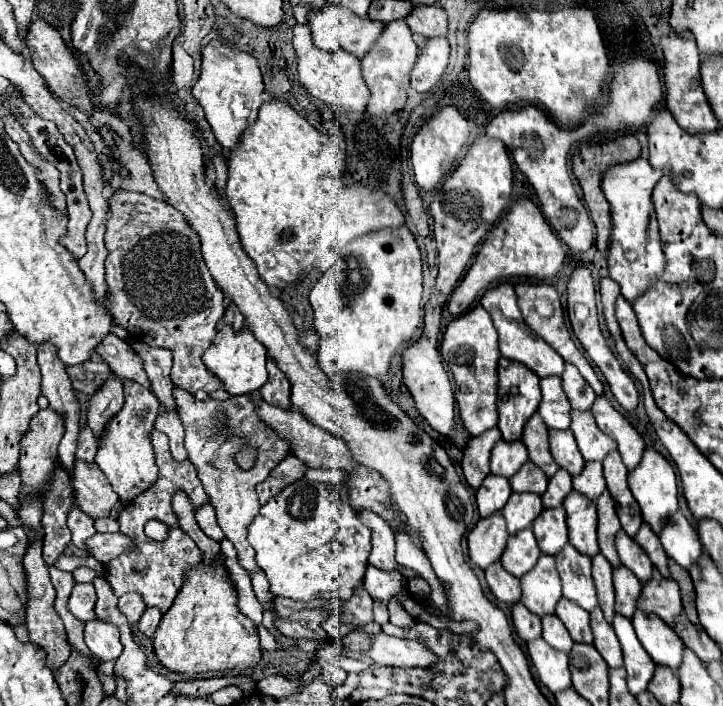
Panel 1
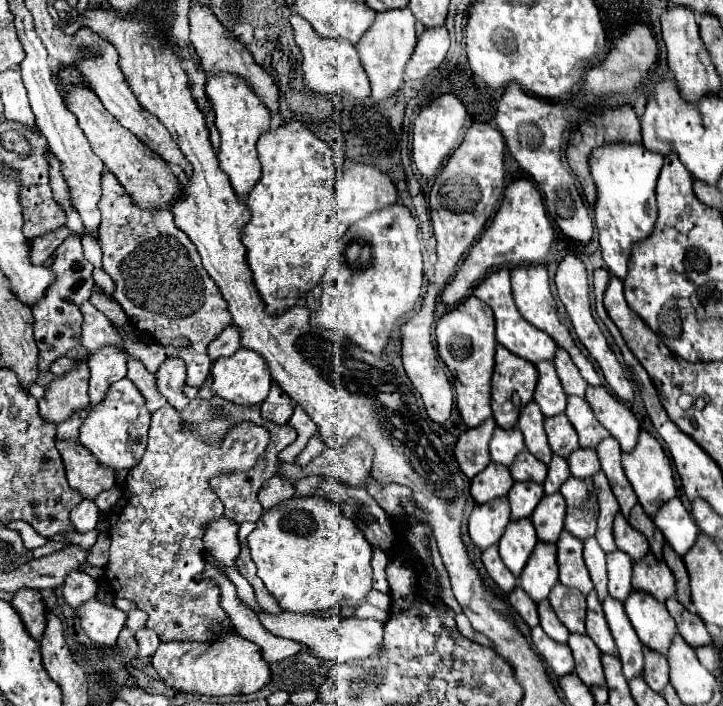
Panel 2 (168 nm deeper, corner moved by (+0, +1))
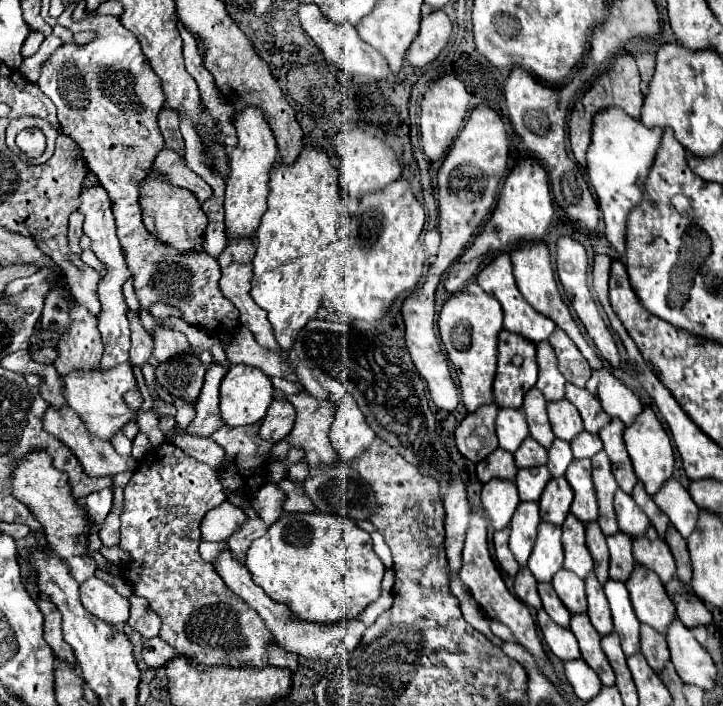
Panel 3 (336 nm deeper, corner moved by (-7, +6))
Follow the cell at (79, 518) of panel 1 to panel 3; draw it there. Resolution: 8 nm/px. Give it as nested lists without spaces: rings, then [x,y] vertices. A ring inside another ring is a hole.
[[[111,488],[93,492],[93,494],[89,494],[87,500],[85,500],[85,508],[87,508],[87,512],[91,514],[91,520],[93,520],[95,524],[103,524],[103,520],[107,518],[111,506],[113,506],[113,490],[111,490]]]

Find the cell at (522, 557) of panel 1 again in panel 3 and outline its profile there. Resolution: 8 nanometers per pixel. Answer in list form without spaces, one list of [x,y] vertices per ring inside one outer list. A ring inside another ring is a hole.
[[[521,502],[517,506],[513,520],[511,520],[509,548],[521,566],[525,566],[531,556],[539,522],[541,522],[541,518],[539,518],[537,502]]]

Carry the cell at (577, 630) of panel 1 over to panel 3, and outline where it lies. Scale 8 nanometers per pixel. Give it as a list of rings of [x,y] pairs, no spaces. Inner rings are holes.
[[[559,570],[551,580],[557,596],[567,606],[571,614],[587,612],[587,600],[585,600],[585,588],[583,580],[577,574],[571,574],[567,570]]]

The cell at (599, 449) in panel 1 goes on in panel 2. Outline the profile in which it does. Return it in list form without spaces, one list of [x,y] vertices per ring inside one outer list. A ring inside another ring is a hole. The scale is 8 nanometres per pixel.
[[[568,397],[566,417],[570,419],[572,427],[576,429],[578,437],[580,437],[580,447],[584,447],[584,449],[596,449],[602,439],[610,437],[610,433],[594,417],[586,399]]]

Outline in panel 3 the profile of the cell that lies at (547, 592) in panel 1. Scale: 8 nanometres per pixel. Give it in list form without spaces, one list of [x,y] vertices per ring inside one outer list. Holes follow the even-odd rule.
[[[541,522],[533,552],[529,556],[529,570],[539,582],[551,582],[559,568],[563,568],[561,528],[551,526],[549,522]]]

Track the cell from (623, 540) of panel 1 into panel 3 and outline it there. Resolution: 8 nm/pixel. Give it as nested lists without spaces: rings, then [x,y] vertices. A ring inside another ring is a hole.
[[[621,488],[615,492],[615,514],[621,532],[627,532],[633,538],[643,536],[647,532],[649,518],[643,514],[643,510],[639,510],[639,506],[635,506],[635,500]]]

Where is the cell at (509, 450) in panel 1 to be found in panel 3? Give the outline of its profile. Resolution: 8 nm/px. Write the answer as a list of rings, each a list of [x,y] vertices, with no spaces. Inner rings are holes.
[[[499,408],[499,414],[497,414],[499,446],[507,452],[515,452],[527,436],[529,436],[529,428],[527,428],[523,410],[521,408],[519,410]]]

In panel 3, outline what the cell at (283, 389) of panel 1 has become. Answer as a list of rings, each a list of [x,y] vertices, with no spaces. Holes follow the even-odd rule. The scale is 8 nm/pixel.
[[[275,400],[267,410],[265,420],[261,422],[259,434],[265,442],[277,444],[279,440],[283,440],[291,432],[293,424],[295,424],[293,404],[287,400]]]

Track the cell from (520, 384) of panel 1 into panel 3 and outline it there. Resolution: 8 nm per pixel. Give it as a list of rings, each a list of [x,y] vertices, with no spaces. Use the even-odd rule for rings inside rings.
[[[501,330],[497,374],[493,382],[495,404],[501,408],[521,408],[525,392],[537,382],[535,344],[521,334]]]

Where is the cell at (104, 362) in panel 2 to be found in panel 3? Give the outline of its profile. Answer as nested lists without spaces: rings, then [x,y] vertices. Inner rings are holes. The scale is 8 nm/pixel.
[[[95,186],[95,188],[85,188],[81,192],[81,208],[85,214],[85,224],[83,224],[83,232],[91,238],[91,250],[97,256],[97,260],[103,264],[105,268],[105,276],[99,280],[97,286],[97,296],[101,300],[101,312],[99,312],[99,332],[103,336],[103,344],[105,344],[105,352],[101,358],[101,366],[105,368],[113,368],[119,362],[129,362],[129,320],[127,320],[127,302],[123,296],[123,284],[131,278],[131,272],[127,270],[119,240],[115,236],[115,220],[113,220],[113,212],[111,212],[111,204],[109,204],[109,196],[103,190],[103,186]]]

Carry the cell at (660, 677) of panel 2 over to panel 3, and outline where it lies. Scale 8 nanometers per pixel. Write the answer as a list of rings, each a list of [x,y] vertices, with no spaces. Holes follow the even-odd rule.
[[[641,626],[641,654],[647,658],[649,666],[659,674],[669,662],[669,648],[663,634],[651,630],[651,626]]]

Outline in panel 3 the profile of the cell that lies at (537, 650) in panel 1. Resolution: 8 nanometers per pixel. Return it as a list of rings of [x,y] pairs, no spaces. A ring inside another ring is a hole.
[[[545,610],[537,612],[537,622],[541,626],[541,632],[543,632],[543,638],[545,638],[547,646],[549,646],[549,650],[559,660],[567,662],[567,660],[581,658],[581,652],[579,652],[579,646],[577,646],[577,638],[573,636],[573,632],[569,628],[555,626],[555,622],[551,622],[551,618],[547,618]]]

